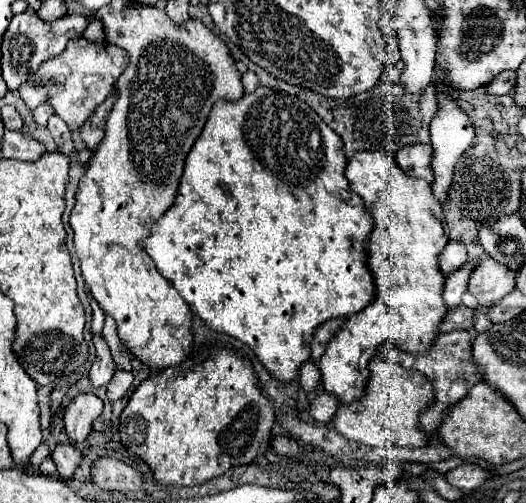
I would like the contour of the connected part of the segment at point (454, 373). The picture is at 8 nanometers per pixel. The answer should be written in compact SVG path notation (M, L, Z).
M455 330L455 332L449 332L449 334L441 334L427 354L399 352L399 364L403 368L411 368L411 370L417 370L417 372L425 374L435 386L435 402L431 406L427 406L419 416L419 424L421 424L423 432L427 432L427 434L433 434L439 428L445 410L451 404L463 400L469 394L471 386L475 386L481 378L479 372L477 372L477 366L473 366L473 360L471 360L471 334L465 332L465 330Z

